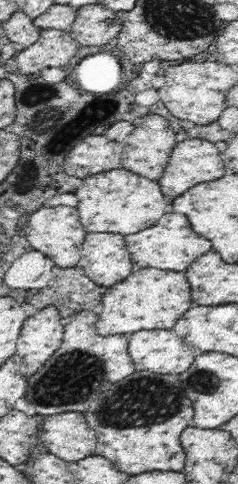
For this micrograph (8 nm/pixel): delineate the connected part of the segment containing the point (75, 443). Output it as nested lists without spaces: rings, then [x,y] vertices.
[[[80,412],[50,416],[40,426],[39,442],[48,452],[67,462],[77,462],[95,453],[97,437]]]

